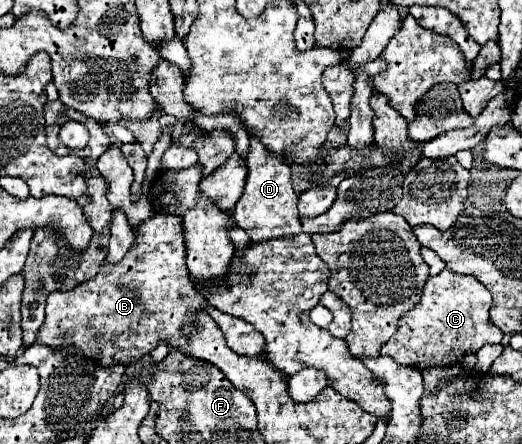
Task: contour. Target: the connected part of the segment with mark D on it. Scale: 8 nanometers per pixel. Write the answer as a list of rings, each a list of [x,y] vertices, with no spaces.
[[[251,137],[251,151],[247,157],[247,183],[241,199],[233,209],[235,223],[243,227],[253,243],[265,243],[269,239],[295,237],[301,233],[301,221],[295,211],[297,193],[291,187],[291,169],[285,159],[273,159],[273,155]]]

